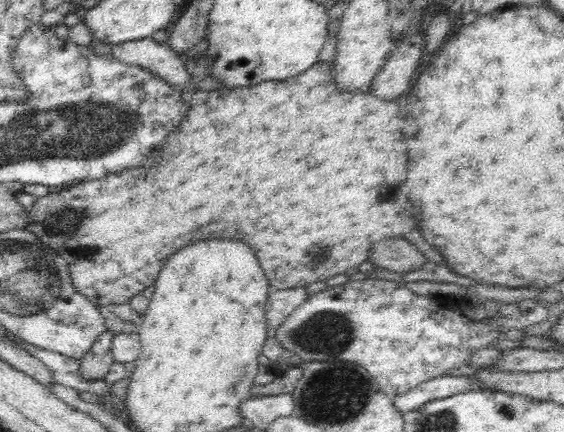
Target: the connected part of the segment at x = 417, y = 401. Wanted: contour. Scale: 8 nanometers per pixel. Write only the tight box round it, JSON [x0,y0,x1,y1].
[392,375,478,416]

